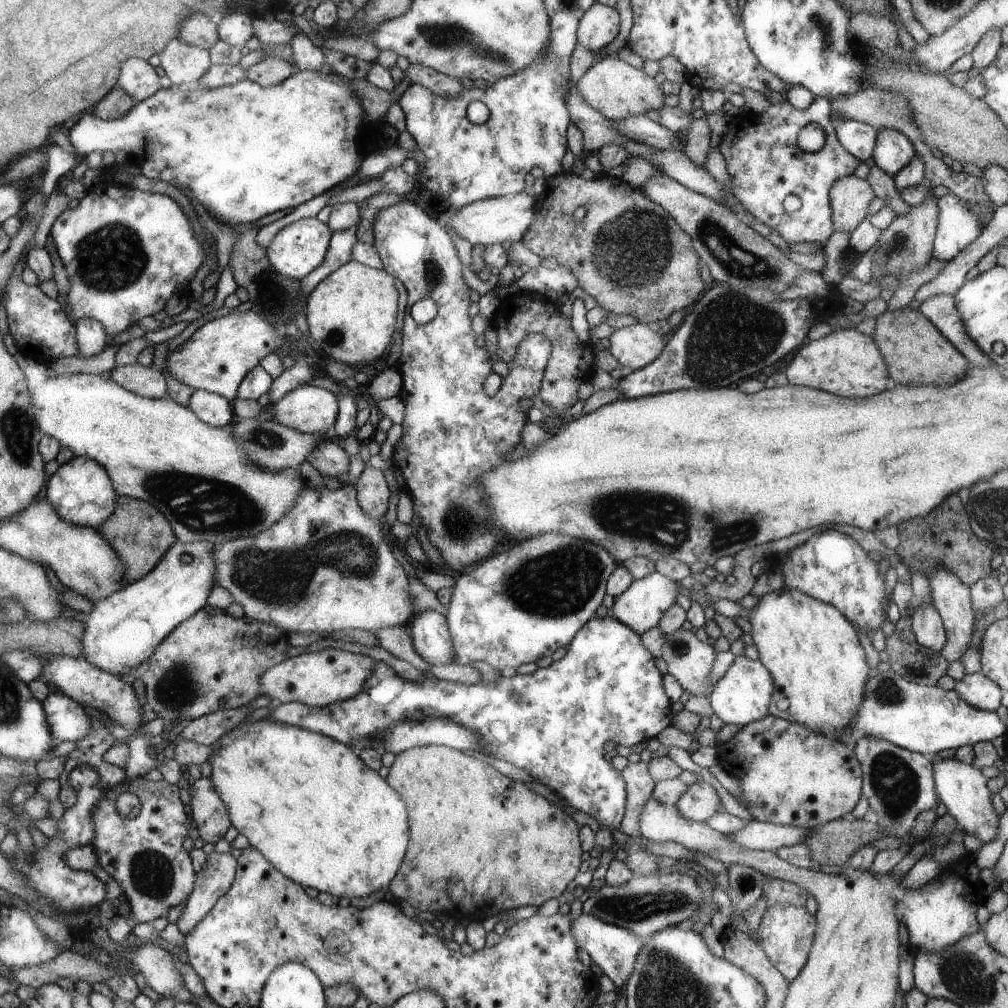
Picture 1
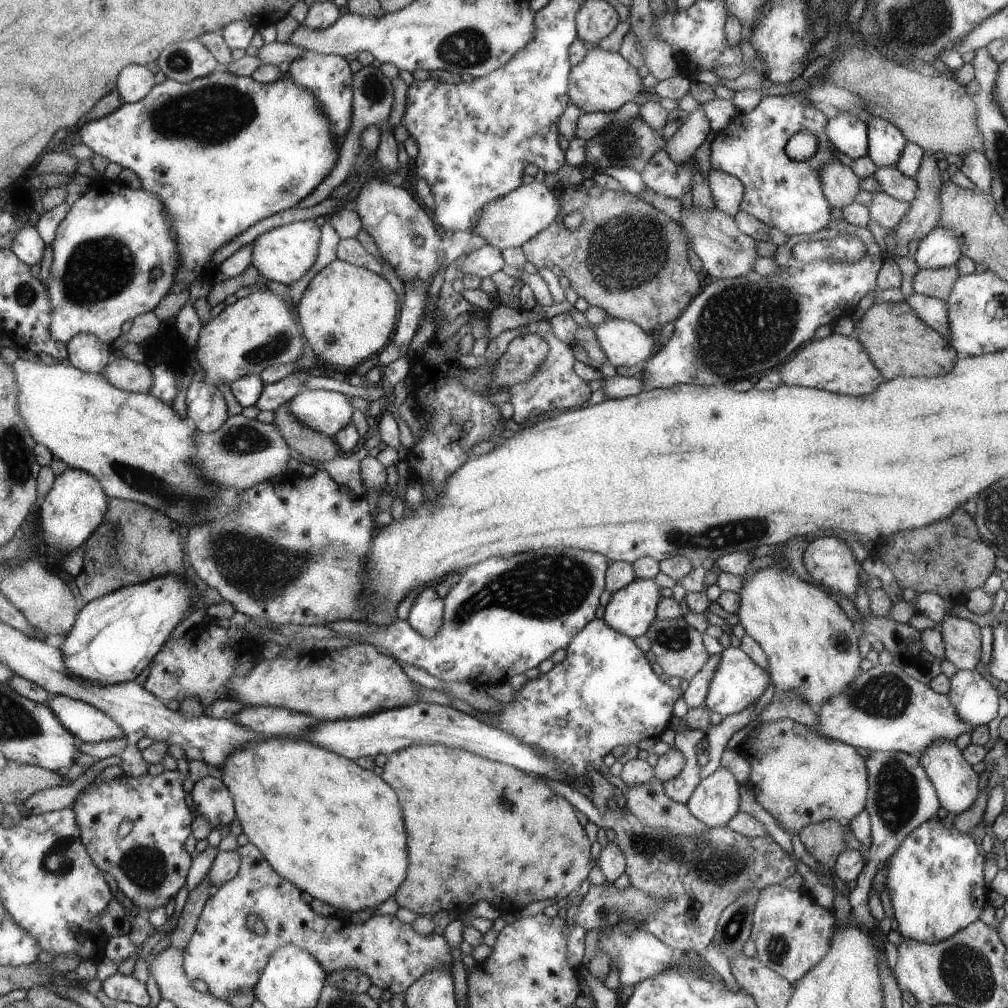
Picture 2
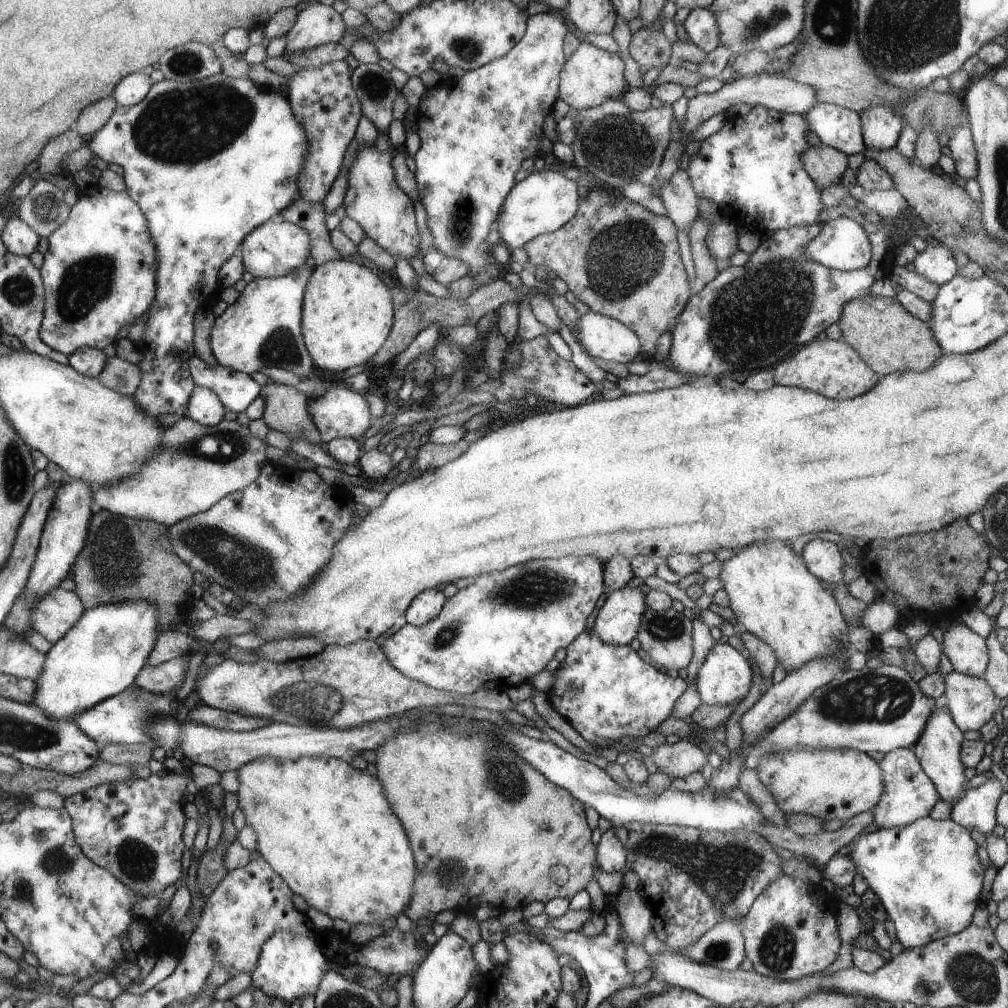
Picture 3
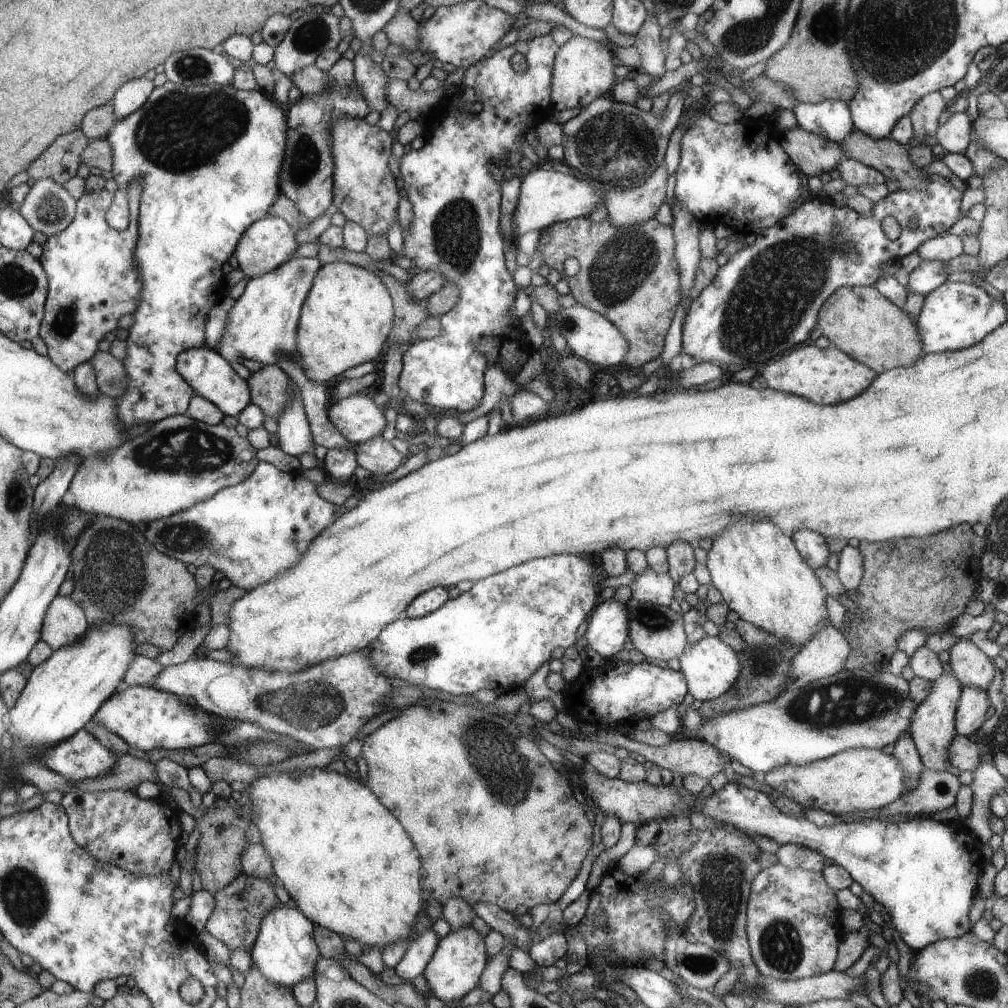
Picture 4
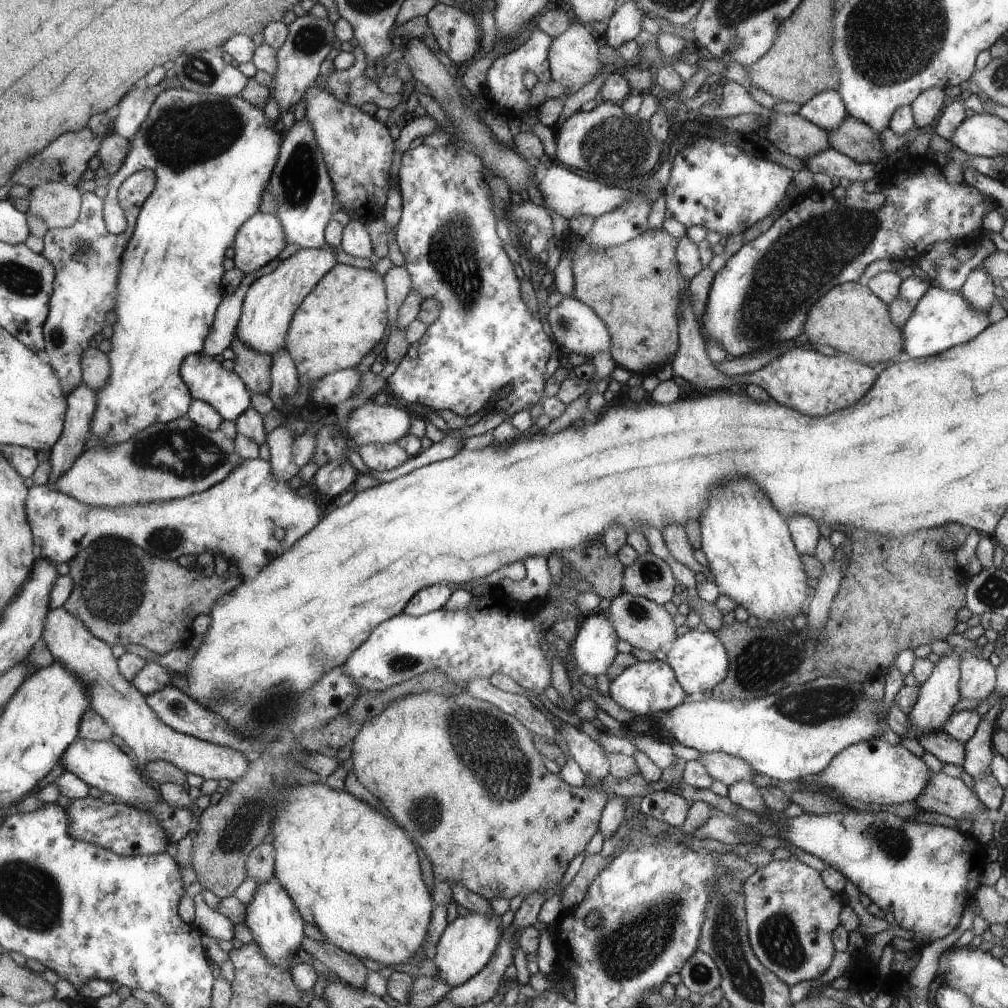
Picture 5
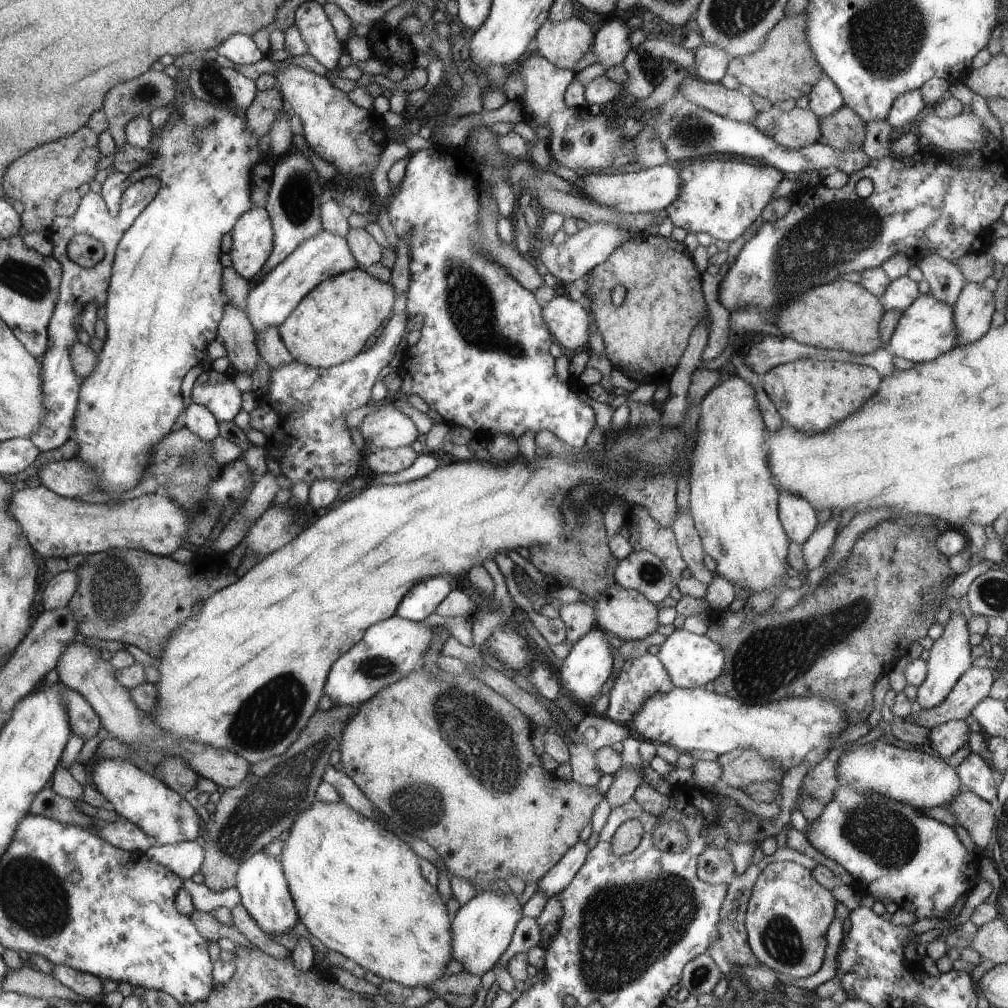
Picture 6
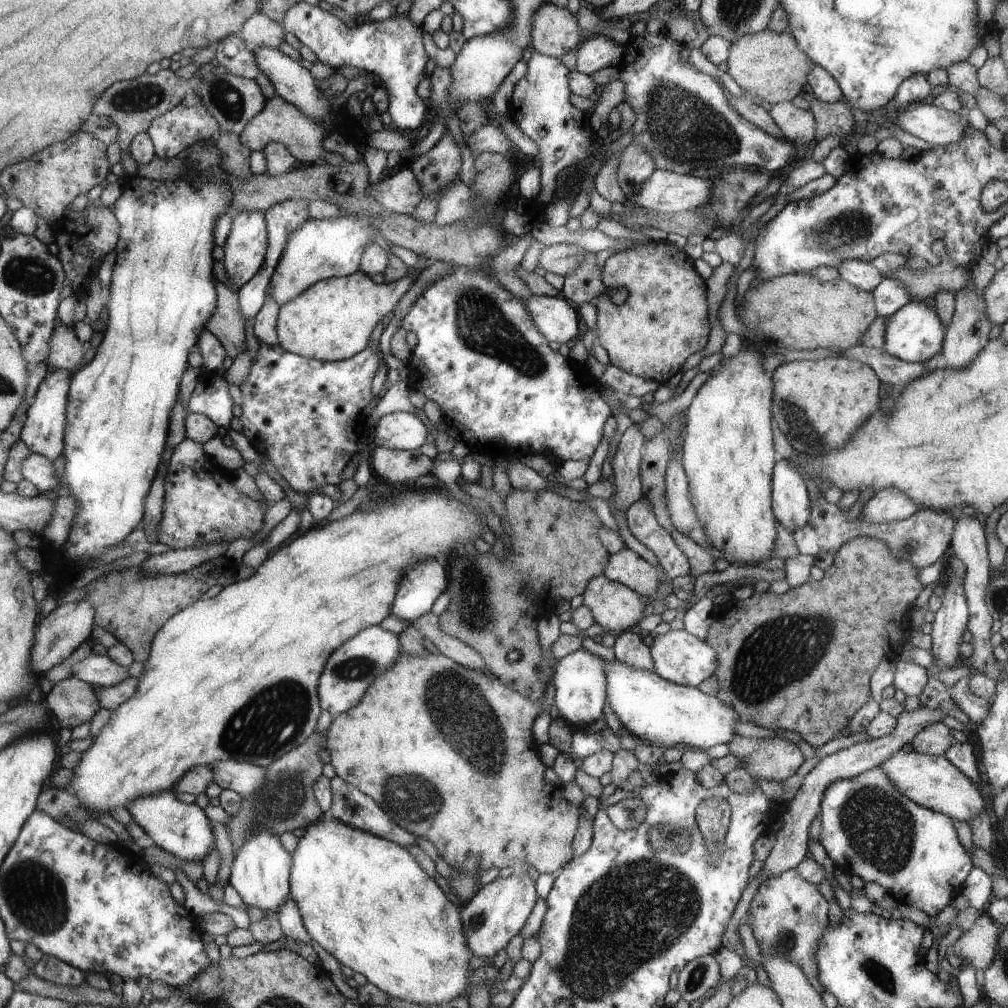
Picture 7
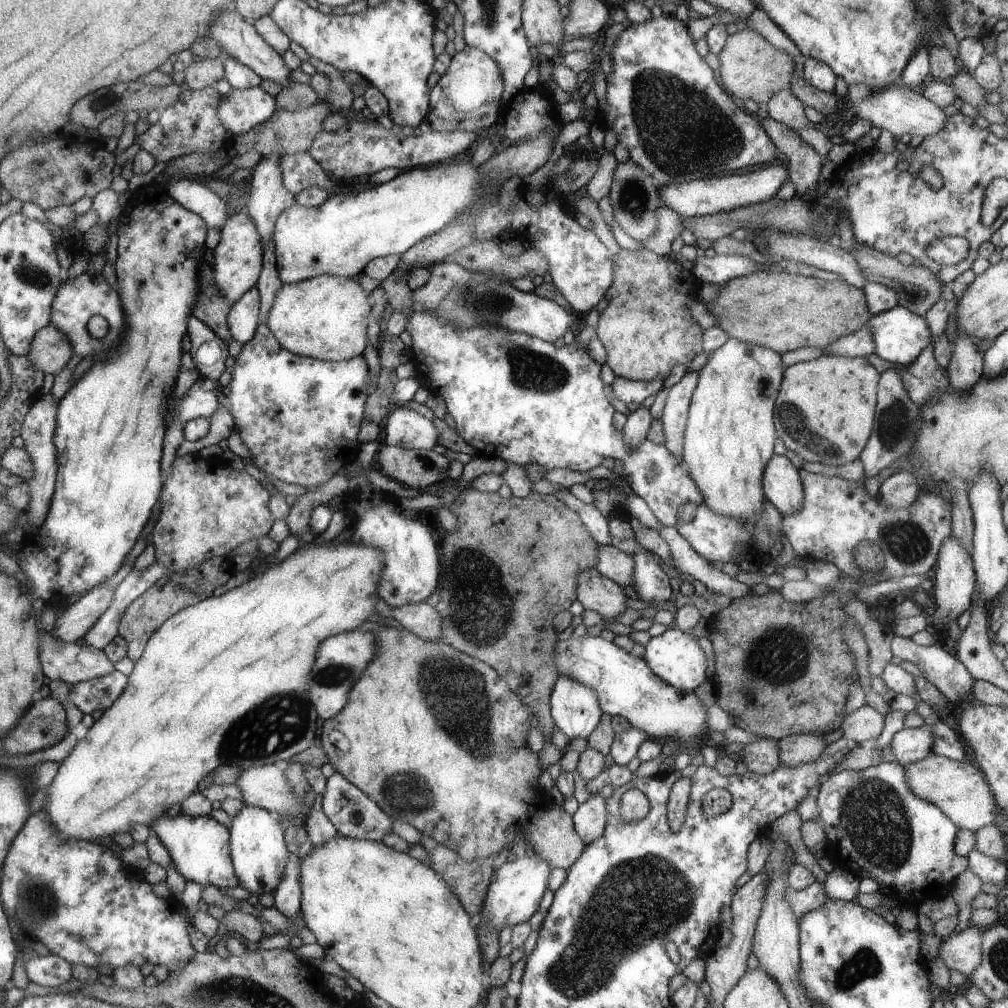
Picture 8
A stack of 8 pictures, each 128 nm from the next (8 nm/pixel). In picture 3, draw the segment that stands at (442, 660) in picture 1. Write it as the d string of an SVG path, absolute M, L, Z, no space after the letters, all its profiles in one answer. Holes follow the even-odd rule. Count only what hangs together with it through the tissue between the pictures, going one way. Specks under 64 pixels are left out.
M429 589L421 592L405 612L406 622L417 627L428 624L440 614L442 607L445 606L444 602L446 596L440 590Z

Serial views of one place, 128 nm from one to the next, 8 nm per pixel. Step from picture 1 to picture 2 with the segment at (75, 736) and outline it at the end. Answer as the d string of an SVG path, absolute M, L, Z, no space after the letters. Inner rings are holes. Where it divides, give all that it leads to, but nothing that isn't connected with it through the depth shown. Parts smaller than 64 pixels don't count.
M55 695L48 706L58 717L70 734L74 734L82 742L106 742L126 737L120 724L116 724L110 716L100 712L95 706L84 704L67 696Z

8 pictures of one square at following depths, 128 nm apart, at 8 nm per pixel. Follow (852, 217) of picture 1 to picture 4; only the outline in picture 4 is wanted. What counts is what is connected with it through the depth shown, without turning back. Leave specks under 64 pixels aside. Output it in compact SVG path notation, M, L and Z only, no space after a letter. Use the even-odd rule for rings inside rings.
M802 127L784 131L782 148L799 170L810 177L836 170L844 154L839 144L816 136Z

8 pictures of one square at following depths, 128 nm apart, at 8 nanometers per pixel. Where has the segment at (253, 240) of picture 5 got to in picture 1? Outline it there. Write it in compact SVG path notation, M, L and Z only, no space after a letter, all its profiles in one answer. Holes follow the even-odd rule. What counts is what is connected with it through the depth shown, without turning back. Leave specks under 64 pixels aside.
M304 218L282 228L262 253L266 254L269 264L279 276L300 281L324 263L333 234L328 224L323 224L318 218Z

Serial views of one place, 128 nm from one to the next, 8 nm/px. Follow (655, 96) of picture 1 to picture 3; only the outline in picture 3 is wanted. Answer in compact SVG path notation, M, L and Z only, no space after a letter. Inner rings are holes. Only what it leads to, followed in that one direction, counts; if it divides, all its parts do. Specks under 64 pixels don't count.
M582 41L582 44L566 57L565 67L561 70L561 97L573 109L573 113L587 108L598 108L608 98L618 100L620 94L628 90L624 80L624 62L620 56L610 54L607 50L598 50L598 47Z

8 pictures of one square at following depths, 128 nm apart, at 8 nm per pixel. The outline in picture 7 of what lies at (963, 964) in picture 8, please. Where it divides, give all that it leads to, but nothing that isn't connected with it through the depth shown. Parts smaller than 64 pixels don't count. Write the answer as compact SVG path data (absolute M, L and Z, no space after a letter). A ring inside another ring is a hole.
M984 912L976 919L976 924L964 931L951 948L955 956L969 961L974 970L986 970L996 956L1000 932L1002 928Z

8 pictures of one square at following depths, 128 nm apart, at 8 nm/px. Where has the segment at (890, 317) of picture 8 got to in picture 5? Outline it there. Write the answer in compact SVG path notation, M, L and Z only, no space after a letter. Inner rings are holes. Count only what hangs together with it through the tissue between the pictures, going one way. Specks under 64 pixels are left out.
M932 286L914 306L912 316L902 327L904 352L910 358L930 358L949 348L966 344L991 325L989 312L974 310L970 300L966 300L960 290L944 290Z

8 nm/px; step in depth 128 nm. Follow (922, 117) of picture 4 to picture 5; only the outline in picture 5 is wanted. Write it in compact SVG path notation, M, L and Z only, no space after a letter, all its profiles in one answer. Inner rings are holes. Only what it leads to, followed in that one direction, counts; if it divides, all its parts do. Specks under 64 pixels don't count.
M929 88L912 105L914 122L918 128L932 128L944 110L946 92L943 88Z

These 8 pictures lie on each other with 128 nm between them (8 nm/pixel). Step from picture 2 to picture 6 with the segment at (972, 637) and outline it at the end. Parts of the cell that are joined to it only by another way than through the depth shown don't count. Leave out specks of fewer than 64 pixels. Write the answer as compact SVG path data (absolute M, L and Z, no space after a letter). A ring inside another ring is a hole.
M970 666L940 706L930 710L918 708L913 713L912 723L931 729L950 720L967 718L982 700L986 700L996 677L997 673L990 668Z

